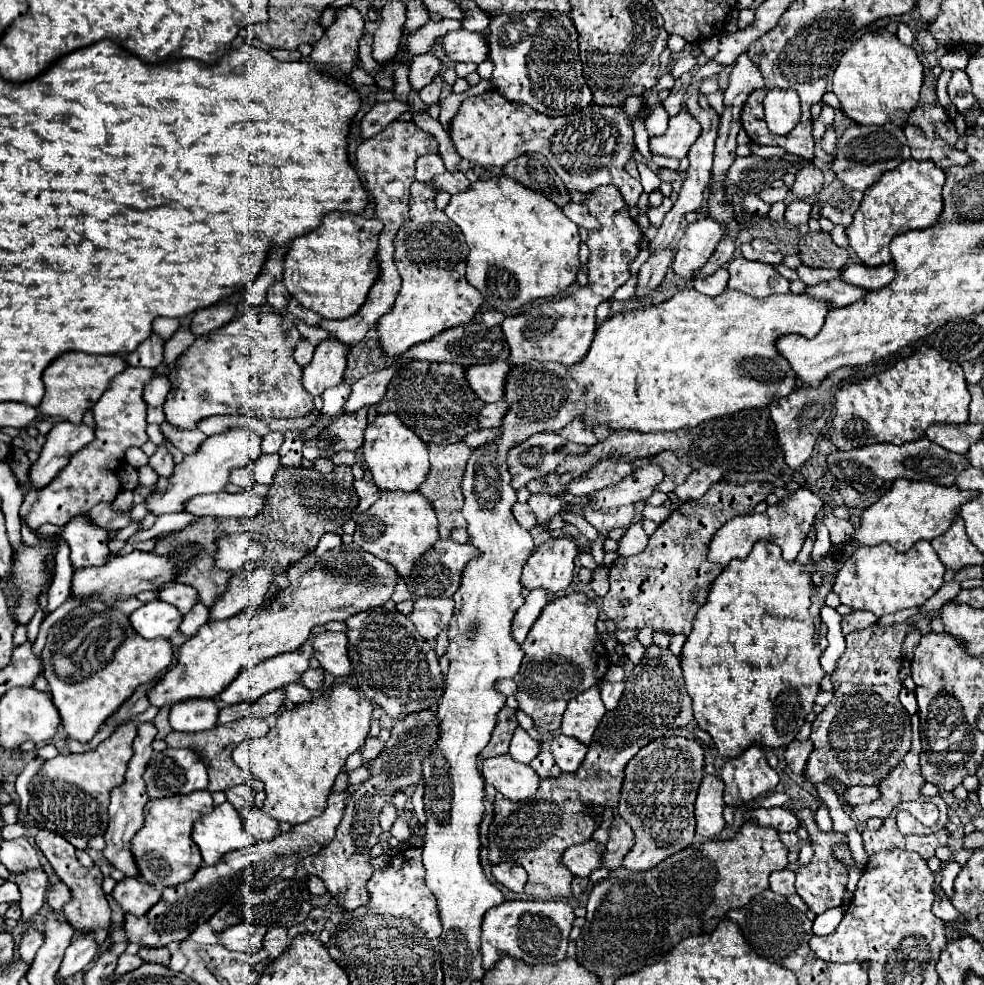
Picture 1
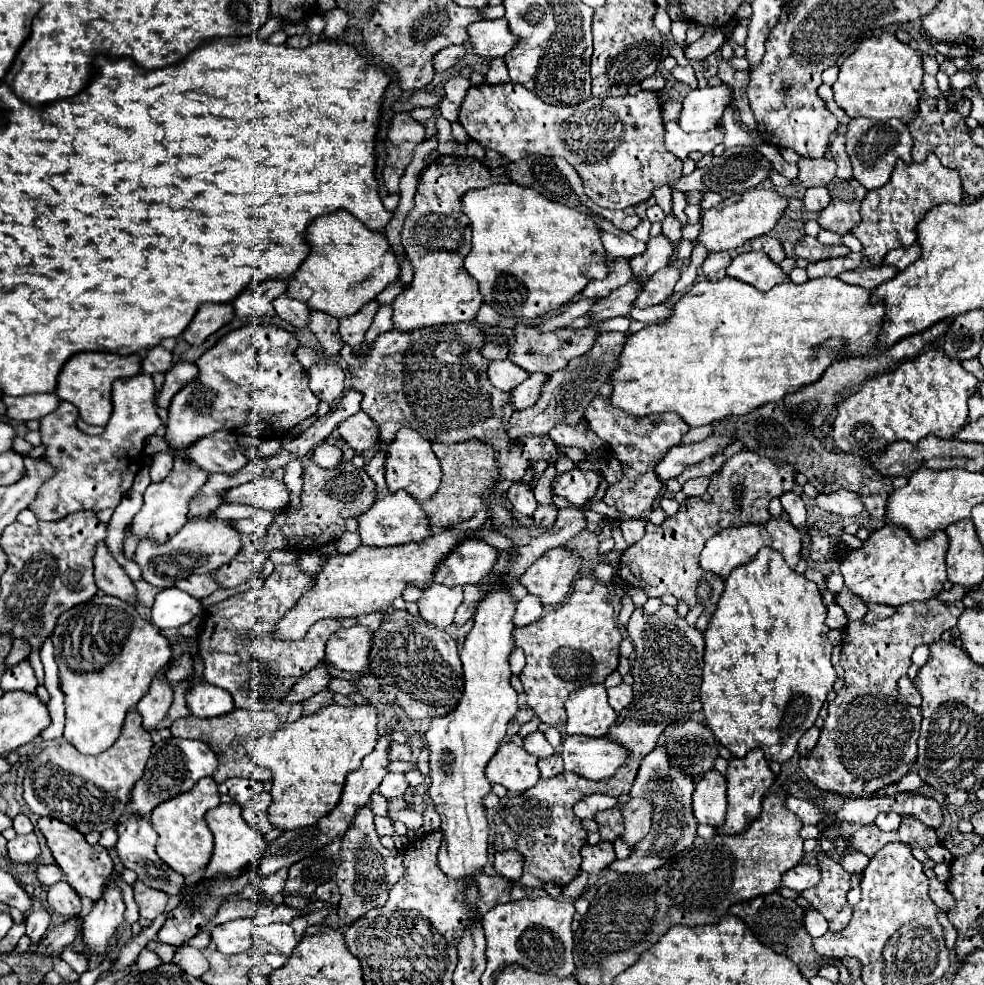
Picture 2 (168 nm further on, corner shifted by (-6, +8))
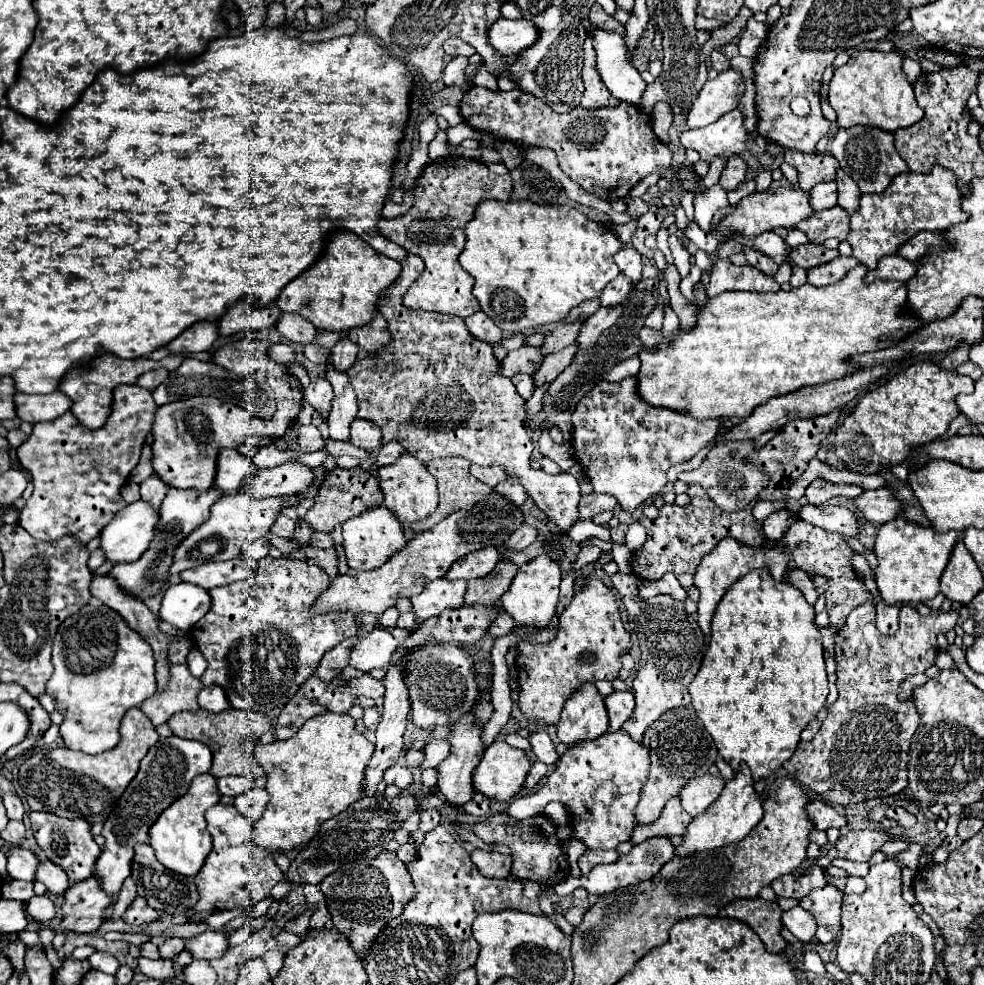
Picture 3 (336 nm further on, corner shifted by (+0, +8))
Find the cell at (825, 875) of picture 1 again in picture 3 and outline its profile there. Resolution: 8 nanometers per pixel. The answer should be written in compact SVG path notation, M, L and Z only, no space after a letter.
M828 883L822 889L814 889L800 899L800 905L806 907L810 913L814 913L814 917L818 917L816 939L820 943L832 943L840 935L842 899L844 899L844 893L832 883Z

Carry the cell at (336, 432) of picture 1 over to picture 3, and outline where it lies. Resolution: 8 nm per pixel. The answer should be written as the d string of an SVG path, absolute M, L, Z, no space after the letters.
M356 417L350 425L350 443L366 451L376 451L382 445L382 433L372 421Z

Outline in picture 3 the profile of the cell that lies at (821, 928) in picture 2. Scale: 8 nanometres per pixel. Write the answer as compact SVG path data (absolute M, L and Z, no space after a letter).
M794 907L790 911L786 911L782 915L782 925L796 935L802 943L810 943L818 931L818 923L814 919L814 915L810 911L806 911L804 907Z

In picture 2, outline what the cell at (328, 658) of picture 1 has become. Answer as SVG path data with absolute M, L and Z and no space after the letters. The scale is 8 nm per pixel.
M364 625L340 629L340 633L334 633L328 639L326 659L342 671L364 671L370 665L368 653L372 647L372 637L374 631Z

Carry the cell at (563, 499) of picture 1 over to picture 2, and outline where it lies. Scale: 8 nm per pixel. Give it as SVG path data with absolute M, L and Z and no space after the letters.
M538 505L536 513L534 513L534 525L542 527L542 529L552 527L556 521L556 513L558 513L558 509L554 505Z

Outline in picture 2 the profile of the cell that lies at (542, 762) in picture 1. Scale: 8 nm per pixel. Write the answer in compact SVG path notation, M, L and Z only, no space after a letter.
M552 755L548 759L540 759L538 761L538 769L540 769L540 777L542 779L550 779L554 775L560 775L564 771L562 767L562 757L560 755Z

